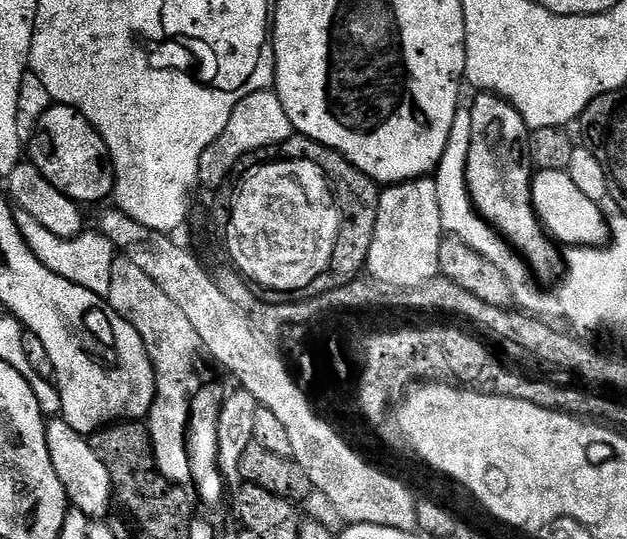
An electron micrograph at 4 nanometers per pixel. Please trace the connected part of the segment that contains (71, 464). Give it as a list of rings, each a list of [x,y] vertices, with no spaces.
[[[55,416],[47,422],[47,443],[49,444],[49,460],[53,460],[53,472],[57,472],[57,480],[67,493],[68,503],[74,509],[85,512],[92,520],[103,520],[108,517],[111,508],[111,481],[105,464],[93,452],[90,441],[84,435],[73,432],[67,421]]]

